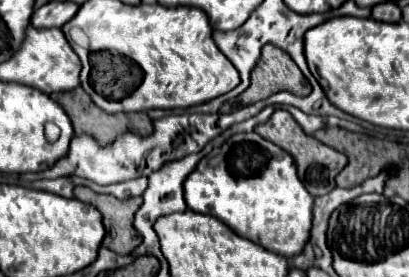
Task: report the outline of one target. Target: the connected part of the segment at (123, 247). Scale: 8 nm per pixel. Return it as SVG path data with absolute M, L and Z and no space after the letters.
M76 187L74 189L76 199L94 205L102 217L106 227L106 237L102 241L104 247L116 251L118 255L130 255L142 241L142 235L134 229L134 213L142 205L142 197L132 197L126 201L120 201L110 195L98 195L88 187Z

